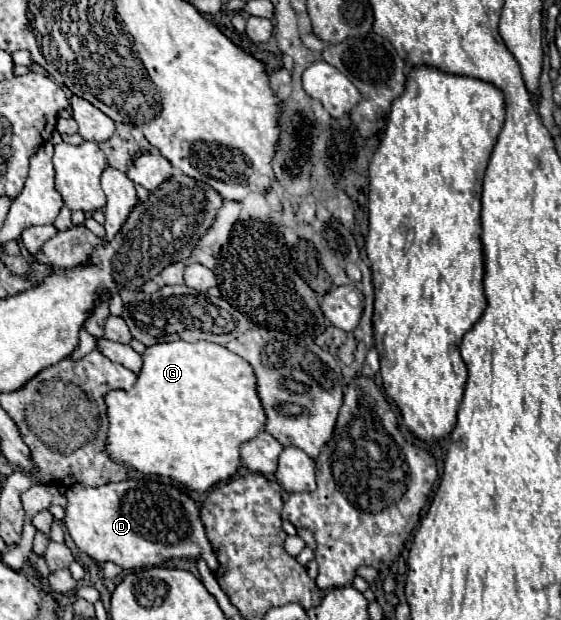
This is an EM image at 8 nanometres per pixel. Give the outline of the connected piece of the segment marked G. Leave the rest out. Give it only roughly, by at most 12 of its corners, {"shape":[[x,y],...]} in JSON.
{"shape":[[211,341],[147,347],[109,391],[107,453],[193,491],[263,431],[255,371]]}

